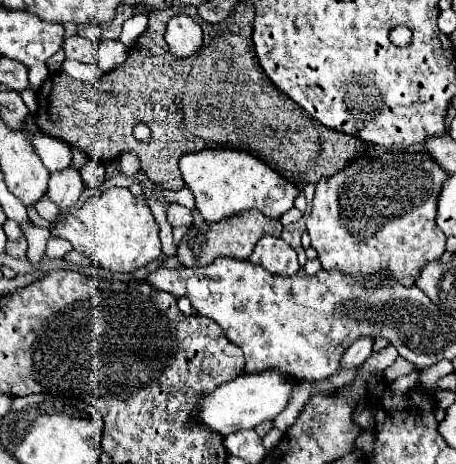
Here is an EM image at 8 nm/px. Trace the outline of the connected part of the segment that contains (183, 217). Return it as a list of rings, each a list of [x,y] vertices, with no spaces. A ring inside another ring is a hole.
[[[171,204],[167,208],[167,218],[169,218],[171,226],[187,226],[187,228],[193,226],[193,214],[191,214],[191,210],[183,208],[181,204]]]

